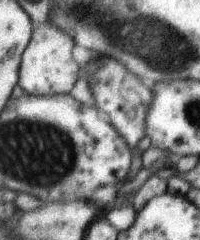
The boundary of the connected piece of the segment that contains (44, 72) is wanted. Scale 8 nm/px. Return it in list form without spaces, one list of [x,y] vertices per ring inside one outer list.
[[[51,24],[39,25],[22,56],[19,86],[30,95],[69,94],[83,72],[83,64],[74,55],[75,40]]]

